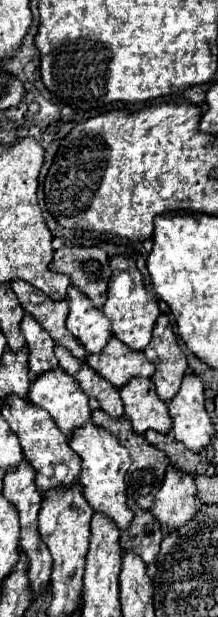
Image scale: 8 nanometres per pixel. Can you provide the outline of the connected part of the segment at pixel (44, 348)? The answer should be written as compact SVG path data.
M30 313L24 315L20 329L30 349L28 365L30 365L32 375L40 375L40 373L58 369L58 361L54 357L54 345L56 345L54 339L40 327L40 323L34 317L30 317Z

